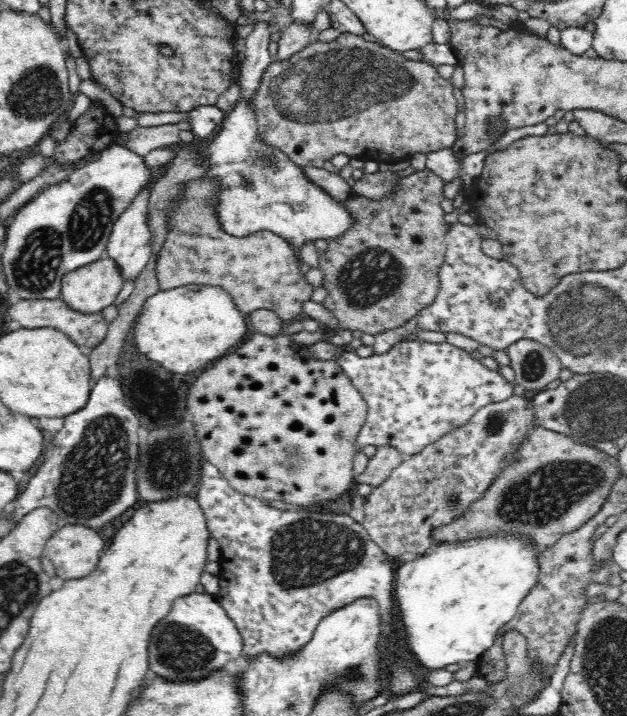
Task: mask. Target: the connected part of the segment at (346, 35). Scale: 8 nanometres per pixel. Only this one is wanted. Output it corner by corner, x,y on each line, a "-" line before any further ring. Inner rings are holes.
341,32
338,38
335,40
324,43
320,40
314,39
312,42
306,45
300,52
292,55
286,61
272,62
271,66
264,72
261,79
261,86
257,91
256,97
251,101
252,109
256,113
259,138
266,145
272,145
276,149
282,150
286,153
292,162
298,164
298,166
314,166
322,167
322,164
329,160
337,153
343,152
346,155
353,157
356,156
368,156
368,159
375,160
391,160
392,152
396,148
396,138
400,138
400,159
404,160
404,156
411,156
416,152
436,152
436,150
444,150
444,148
450,148
457,142
457,128
456,128
456,113
458,112
458,104
456,98
454,98
454,83
451,80
444,80
435,65
430,65
425,62
413,62
405,58
402,53
397,53
391,48
382,46
378,43
366,41
360,35
356,35
351,32

